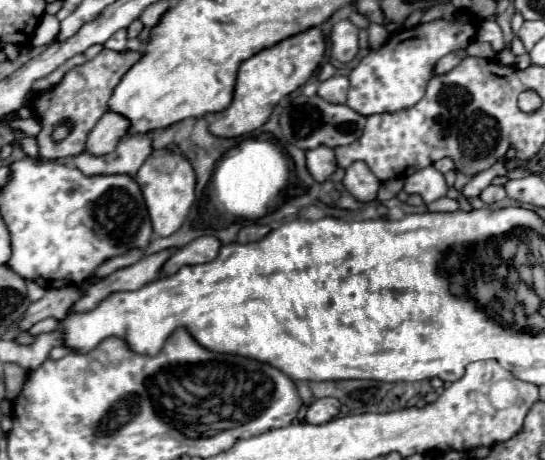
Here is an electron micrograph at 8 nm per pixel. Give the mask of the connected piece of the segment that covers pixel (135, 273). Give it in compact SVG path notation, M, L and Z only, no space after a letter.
M161 251L155 255L143 257L137 263L111 273L109 277L101 279L99 283L93 283L87 289L87 295L83 295L83 299L79 299L79 303L75 303L75 307L71 307L71 311L91 311L111 293L137 291L139 287L155 281L157 275L161 273L163 263L169 259L169 255L171 255L171 251Z

